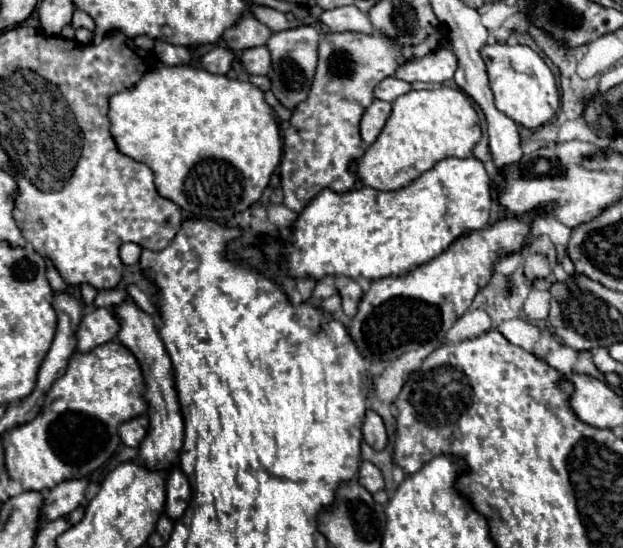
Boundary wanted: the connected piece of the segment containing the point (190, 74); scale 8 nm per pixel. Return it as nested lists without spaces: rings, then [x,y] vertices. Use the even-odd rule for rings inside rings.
[[[156,64],[156,68],[148,70],[138,84],[134,84],[128,90],[122,90],[118,94],[114,94],[110,98],[110,112],[108,118],[112,122],[112,136],[118,144],[118,150],[146,166],[152,168],[154,176],[156,176],[156,190],[160,196],[176,202],[182,210],[186,210],[188,214],[196,216],[196,218],[212,218],[216,222],[228,222],[234,214],[244,212],[246,208],[250,208],[254,202],[260,200],[264,188],[270,182],[270,174],[274,172],[274,168],[280,164],[280,156],[282,156],[282,138],[280,138],[280,130],[278,124],[272,116],[272,108],[266,104],[264,100],[264,92],[254,86],[252,82],[240,82],[240,80],[230,80],[228,76],[220,76],[220,74],[210,74],[204,68],[196,68],[196,66],[162,66]]]

